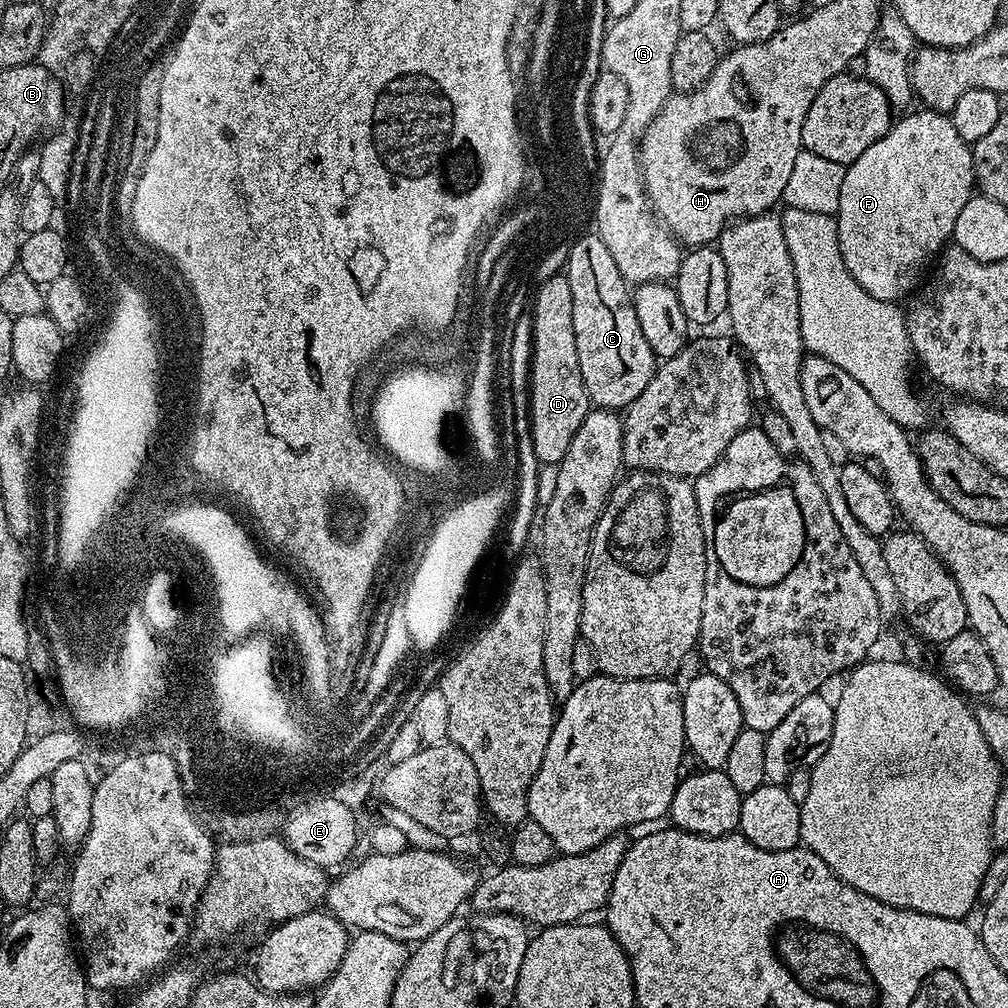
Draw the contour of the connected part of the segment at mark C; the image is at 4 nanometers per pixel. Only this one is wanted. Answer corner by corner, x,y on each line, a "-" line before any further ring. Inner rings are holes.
586,234
581,235
572,245
568,252
566,275
570,282
570,298
574,298
574,342
578,346
578,366
582,370
582,382
588,391
589,401
596,408
607,408
609,410
627,409
628,405
636,401
638,394
642,394
642,390
646,390
650,378
656,373
658,367
658,357
652,352
650,343
646,342
646,335
642,334
638,318
635,316
633,293
630,291
630,285
618,270
618,266
614,266
614,258
610,258
610,250
606,250
606,242
602,242
600,237
595,234
589,234
589,236
586,236

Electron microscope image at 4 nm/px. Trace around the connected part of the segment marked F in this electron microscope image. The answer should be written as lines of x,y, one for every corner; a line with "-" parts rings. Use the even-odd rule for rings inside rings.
909,111
904,114
909,116
901,120
899,117
870,150
845,167
842,178
842,194
835,215
842,258
854,282
879,300
903,301
921,283
926,269
951,241
954,222
958,222
962,206
974,195
976,175
972,169
971,147
954,130
945,113
919,111

